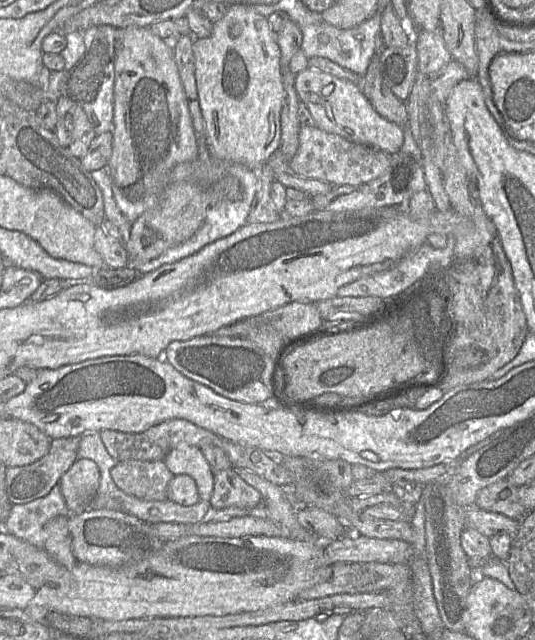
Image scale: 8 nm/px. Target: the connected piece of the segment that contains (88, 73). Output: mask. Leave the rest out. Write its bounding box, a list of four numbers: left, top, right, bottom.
[59,25,121,135]

